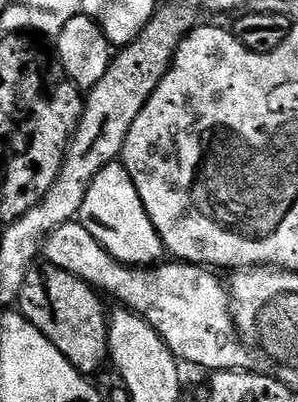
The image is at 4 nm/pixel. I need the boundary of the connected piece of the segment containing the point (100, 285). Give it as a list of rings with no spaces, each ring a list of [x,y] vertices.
[[[74,222],[51,232],[42,244],[41,255],[50,266],[85,280],[96,292],[116,295],[127,311],[138,315],[159,335],[176,360],[204,367],[207,373],[233,371],[246,364],[244,344],[227,339],[229,309],[224,292],[222,295],[204,268],[178,261],[160,262],[150,269],[120,265]]]

